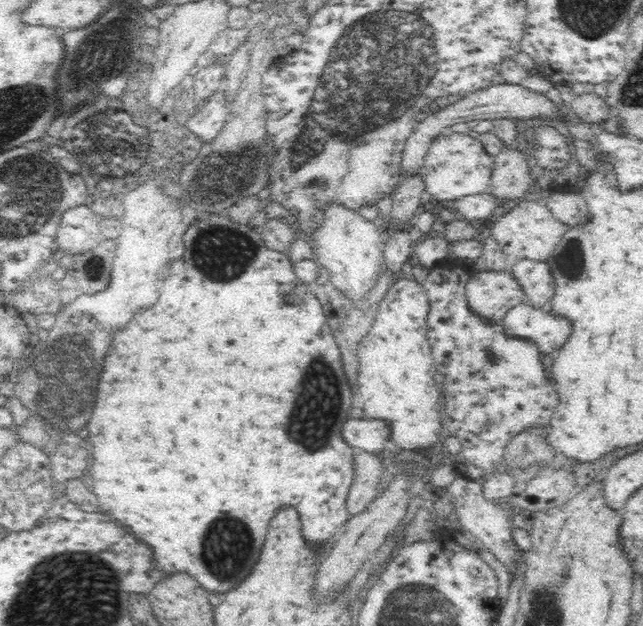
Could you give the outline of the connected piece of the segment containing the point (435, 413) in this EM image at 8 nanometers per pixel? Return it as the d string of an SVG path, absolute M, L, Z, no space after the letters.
M395 279L383 296L375 316L374 326L370 334L358 346L360 370L358 370L358 390L362 392L366 416L380 418L390 425L390 440L404 450L415 450L434 446L438 442L438 434L442 432L444 400L440 400L440 392L436 390L436 368L430 356L430 346L426 340L426 316L428 316L428 300L426 290L420 280Z

